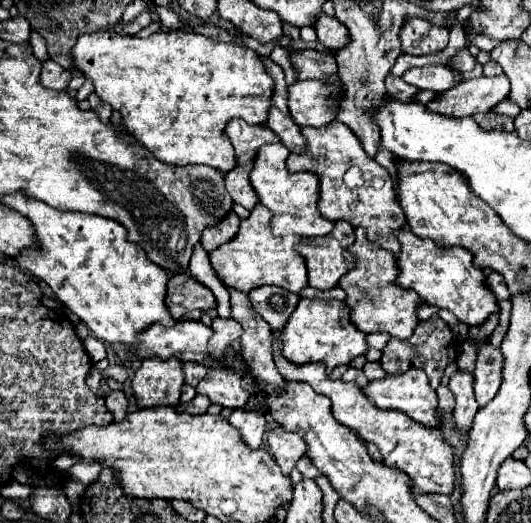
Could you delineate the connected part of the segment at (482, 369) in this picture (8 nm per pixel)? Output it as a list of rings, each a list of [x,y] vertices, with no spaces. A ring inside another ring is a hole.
[[[490,342],[480,346],[474,370],[474,392],[480,406],[488,404],[496,396],[502,382],[502,364],[504,356],[500,348],[494,348]]]

